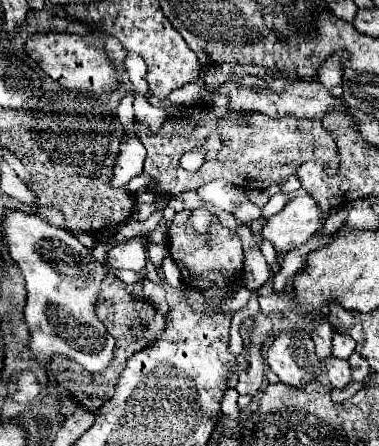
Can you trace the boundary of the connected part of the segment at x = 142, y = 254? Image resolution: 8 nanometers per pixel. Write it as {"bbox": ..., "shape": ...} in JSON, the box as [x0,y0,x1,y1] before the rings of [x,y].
{"bbox":[108,224,168,272],"shape":[[[160,224],[148,234],[128,238],[128,242],[122,242],[108,252],[108,268],[126,268],[134,272],[142,270],[146,266],[146,248],[150,244],[164,246],[166,236],[168,236],[168,226]]]}

